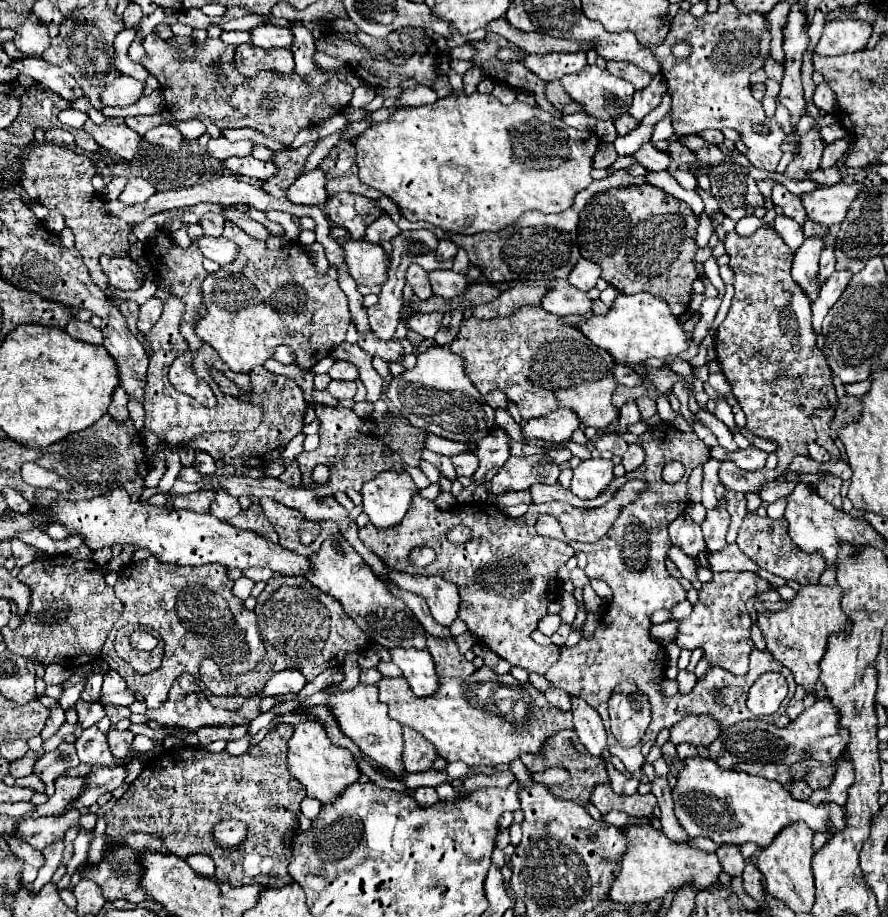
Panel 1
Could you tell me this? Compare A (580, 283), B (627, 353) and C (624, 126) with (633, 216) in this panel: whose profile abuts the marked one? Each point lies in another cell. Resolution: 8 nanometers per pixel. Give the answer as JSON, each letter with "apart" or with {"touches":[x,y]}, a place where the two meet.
{"A":{"touches":[594,262]},"B":{"touches":[653,296]},"C":"apart"}

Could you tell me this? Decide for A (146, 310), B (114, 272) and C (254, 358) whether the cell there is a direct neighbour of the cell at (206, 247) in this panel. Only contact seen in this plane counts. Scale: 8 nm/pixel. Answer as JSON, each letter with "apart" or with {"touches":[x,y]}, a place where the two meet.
{"A":"apart","B":"apart","C":{"touches":[236,249]}}

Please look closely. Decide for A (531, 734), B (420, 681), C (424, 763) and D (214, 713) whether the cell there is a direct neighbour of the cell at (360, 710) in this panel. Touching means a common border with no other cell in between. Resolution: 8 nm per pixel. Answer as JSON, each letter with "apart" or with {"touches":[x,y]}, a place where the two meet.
{"A":{"touches":[387,706]},"B":"apart","C":{"touches":[402,750]},"D":"apart"}

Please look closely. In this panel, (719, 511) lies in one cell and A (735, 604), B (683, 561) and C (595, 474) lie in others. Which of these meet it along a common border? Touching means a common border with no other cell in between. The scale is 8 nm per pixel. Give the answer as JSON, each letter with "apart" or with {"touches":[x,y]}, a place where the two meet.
{"A":"apart","B":"apart","C":"apart"}

